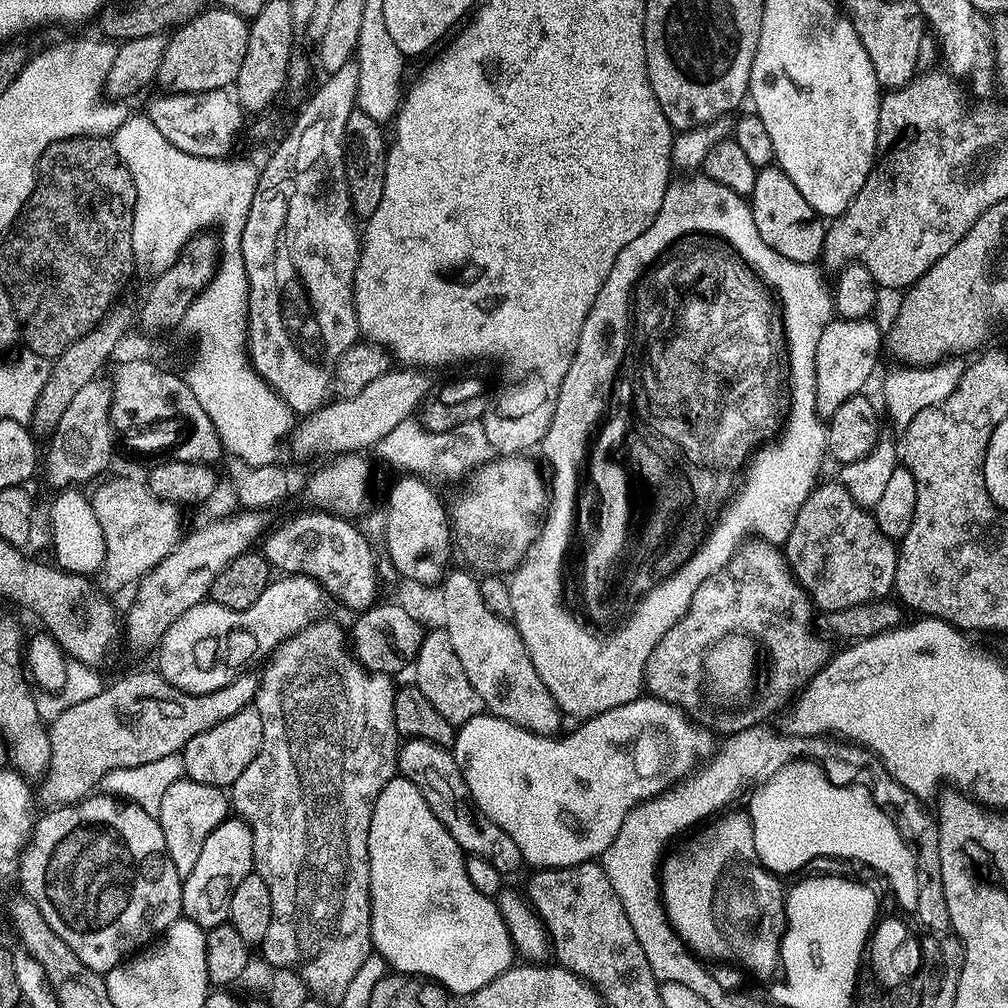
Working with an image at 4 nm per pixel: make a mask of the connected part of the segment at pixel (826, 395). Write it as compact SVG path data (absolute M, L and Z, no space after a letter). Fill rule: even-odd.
M834 318L818 338L818 354L814 354L814 382L816 409L823 417L830 417L846 398L854 398L865 391L868 379L876 372L880 360L880 328L875 319L841 320Z

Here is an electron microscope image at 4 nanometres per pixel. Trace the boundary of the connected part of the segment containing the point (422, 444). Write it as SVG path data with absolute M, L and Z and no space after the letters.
M420 418L398 422L398 426L394 426L394 430L386 434L386 438L376 443L374 452L390 467L397 468L397 473L418 476L436 490L442 489L443 484L456 484L464 479L467 481L498 456L486 438L483 423L458 426L446 433L432 433Z

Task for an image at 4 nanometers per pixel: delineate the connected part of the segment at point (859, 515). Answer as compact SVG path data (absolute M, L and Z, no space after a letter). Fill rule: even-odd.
M817 483L802 502L794 530L782 545L797 584L824 614L891 597L896 586L897 545L878 526L875 515L850 496L844 484L824 483Z

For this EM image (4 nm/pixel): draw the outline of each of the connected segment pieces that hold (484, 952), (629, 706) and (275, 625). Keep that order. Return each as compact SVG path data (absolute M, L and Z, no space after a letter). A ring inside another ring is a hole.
M399 774L393 776L389 784L382 790L382 794L378 794L378 798L374 802L374 814L370 820L370 834L368 835L372 946L397 973L415 974L417 977L439 982L452 994L456 994L456 992L464 992L463 994L477 992L479 988L486 986L494 978L498 978L514 964L514 960L512 960L512 956L514 957L512 938L511 934L508 933L507 924L503 920L503 914L500 912L499 903L495 899L491 900L486 893L480 892L479 886L472 881L472 876L468 873L464 860L466 861L466 853L458 846L458 842L454 842L454 838L450 838L446 826L442 826L442 822L438 822L434 810L430 810L430 806L426 806L426 798L422 798L422 790L418 790L418 786L414 786L414 782L410 782L404 776Z
M655 698L631 700L626 702L626 706L614 706L614 710L606 710L597 716L587 717L583 722L577 724L580 725L573 732L566 733L567 731L565 731L560 735L539 736L533 732L527 732L524 728L514 726L497 716L481 714L470 718L470 722L459 725L456 733L454 755L456 761L460 764L464 781L472 795L472 801L476 803L478 810L482 810L482 814L486 814L486 818L490 818L490 822L502 826L502 830L506 830L506 834L510 834L510 838L514 838L518 850L522 850L524 864L528 866L533 864L531 867L536 870L541 868L569 868L575 864L587 864L603 857L604 851L610 846L610 842L614 842L614 838L618 838L618 830L622 830L622 824L631 814L632 809L639 807L640 804L647 803L648 800L655 800L656 797L663 796L670 788L692 776L698 768L696 763L699 760L702 760L701 762L707 761L714 752L714 747L712 748L713 733L704 724L693 719L685 709L679 708L677 704L667 704L665 700Z
M281 575L273 579L272 583L266 586L266 590L262 590L258 602L254 602L254 606L250 606L244 612L235 612L226 606L218 606L211 602L190 606L190 610L186 610L186 614L182 614L178 622L171 624L160 639L158 670L165 678L170 678L170 683L183 692L206 694L210 690L218 690L234 682L234 678L252 666L255 660L263 661L271 657L278 645L297 636L304 628L317 623L325 615L324 598L326 599L326 591L319 581L312 580L306 575Z

